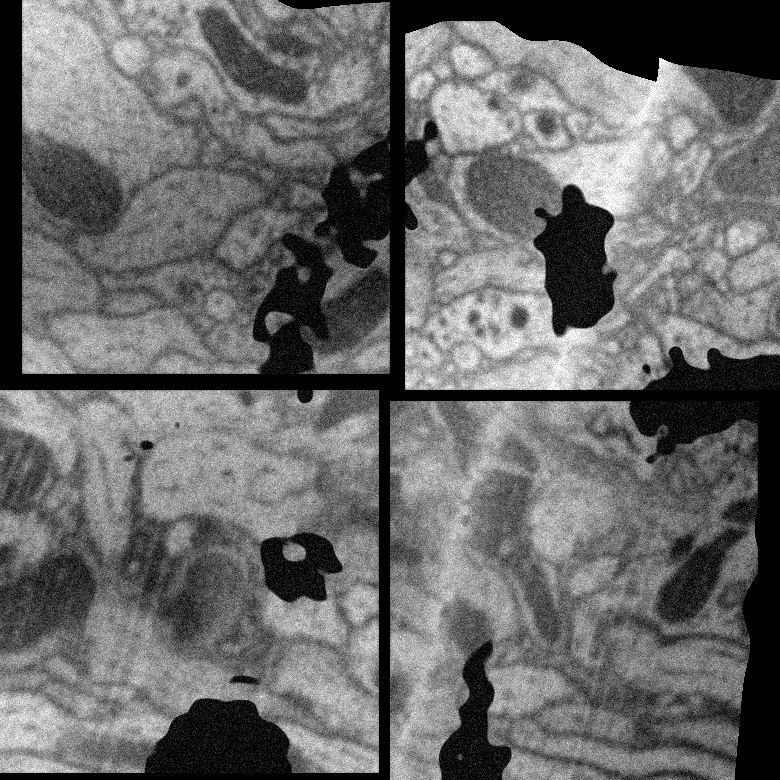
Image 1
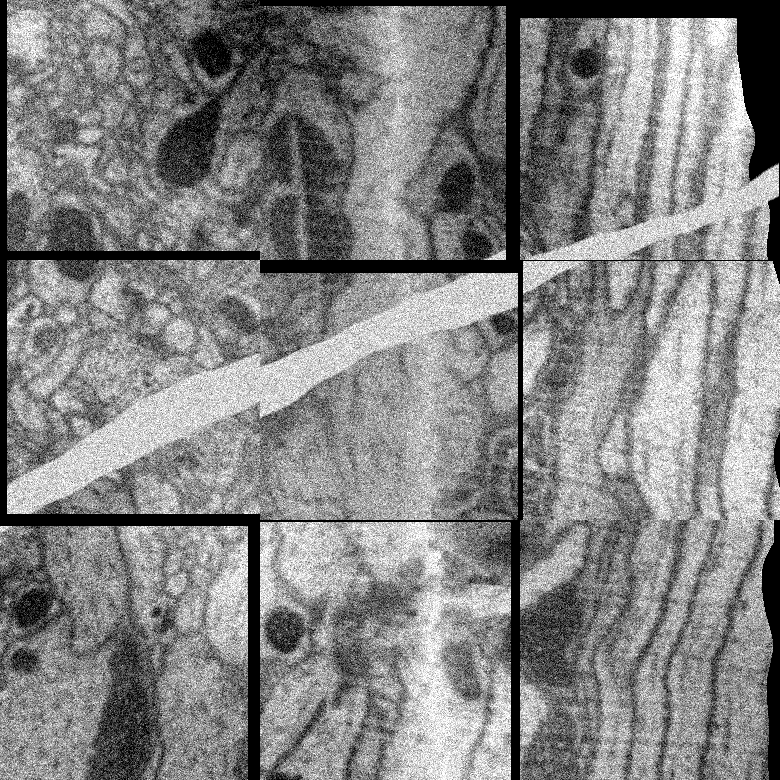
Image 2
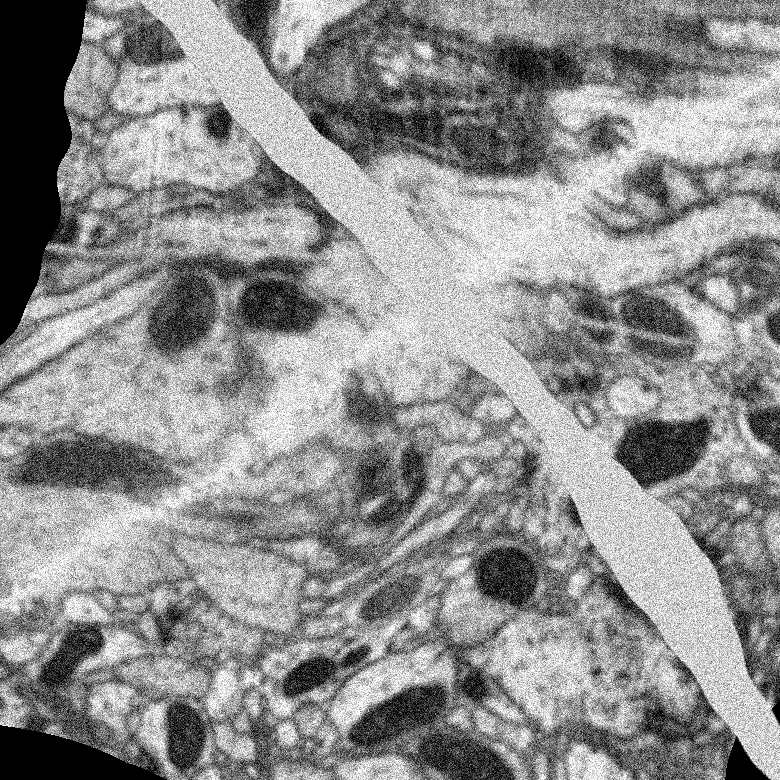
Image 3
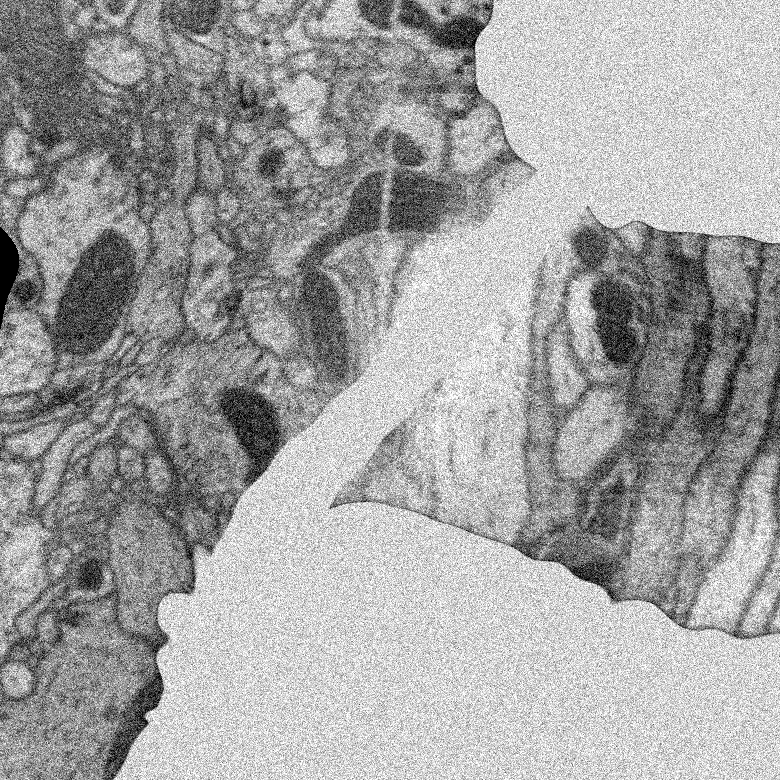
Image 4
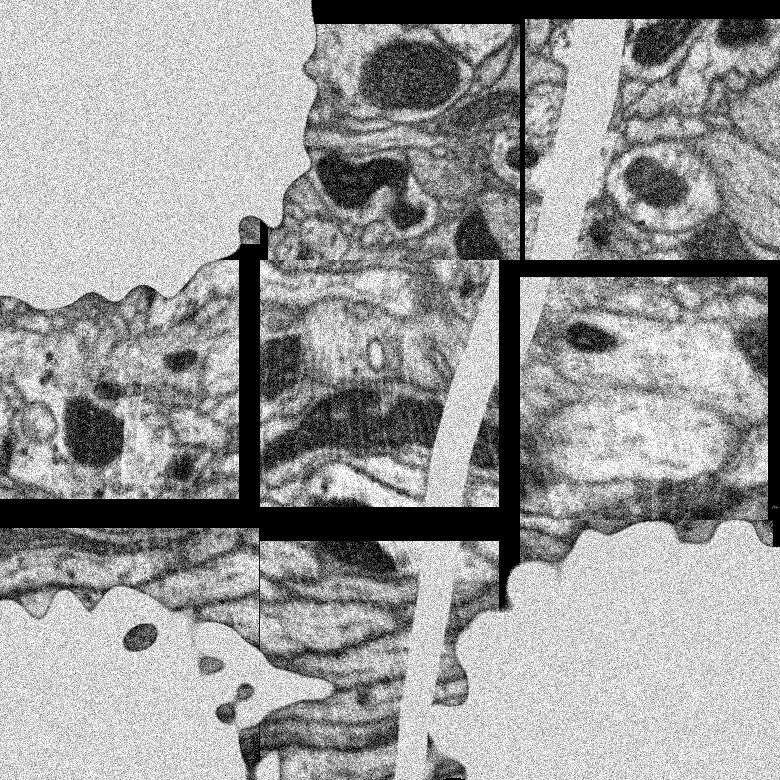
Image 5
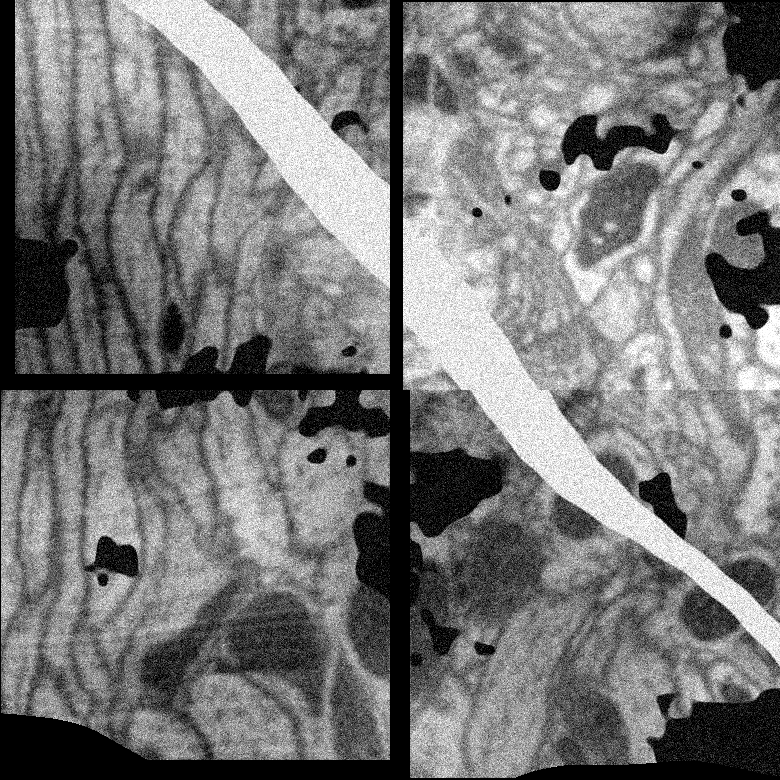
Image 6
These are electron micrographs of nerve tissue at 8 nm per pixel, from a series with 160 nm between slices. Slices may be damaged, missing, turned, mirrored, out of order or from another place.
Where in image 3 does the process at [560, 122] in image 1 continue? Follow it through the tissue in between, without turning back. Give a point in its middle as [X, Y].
[475, 690]

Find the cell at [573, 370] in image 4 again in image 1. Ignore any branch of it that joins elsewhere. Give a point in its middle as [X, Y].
[359, 605]

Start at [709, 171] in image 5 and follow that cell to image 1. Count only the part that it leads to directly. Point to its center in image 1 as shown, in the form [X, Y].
[246, 241]

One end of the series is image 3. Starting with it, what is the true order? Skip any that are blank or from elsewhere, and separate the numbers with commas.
3, 2, 4, 1, 5, 6

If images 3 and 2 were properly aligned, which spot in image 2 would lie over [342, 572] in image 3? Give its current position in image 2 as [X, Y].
[88, 387]

